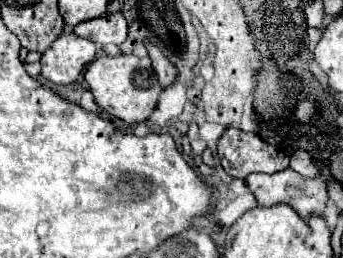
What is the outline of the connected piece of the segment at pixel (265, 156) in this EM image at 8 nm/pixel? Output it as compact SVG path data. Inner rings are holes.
M226 128L218 140L218 158L226 174L246 178L252 172L274 174L288 168L288 154L280 146L264 142L254 132Z

